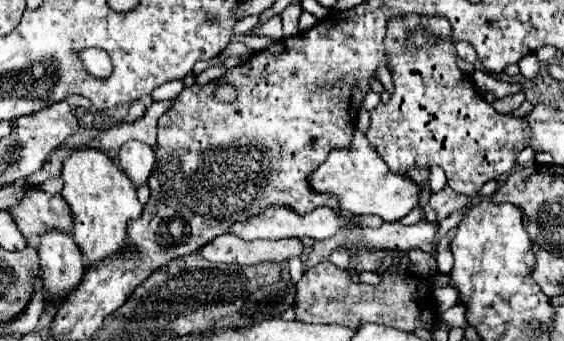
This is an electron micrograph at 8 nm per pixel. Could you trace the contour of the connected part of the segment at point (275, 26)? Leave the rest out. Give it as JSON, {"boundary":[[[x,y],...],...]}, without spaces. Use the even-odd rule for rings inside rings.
{"boundary":[[[279,16],[271,18],[269,22],[265,22],[265,24],[263,24],[263,26],[257,30],[257,34],[259,34],[259,36],[269,36],[269,38],[273,38],[273,40],[283,38],[283,30],[281,30],[281,18],[279,18]]]}

